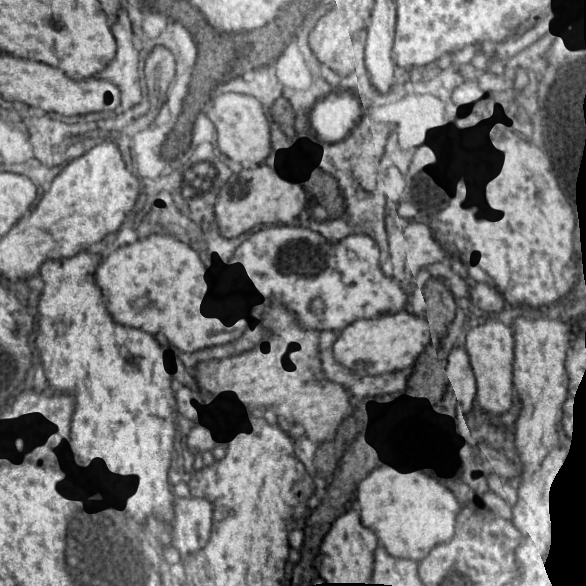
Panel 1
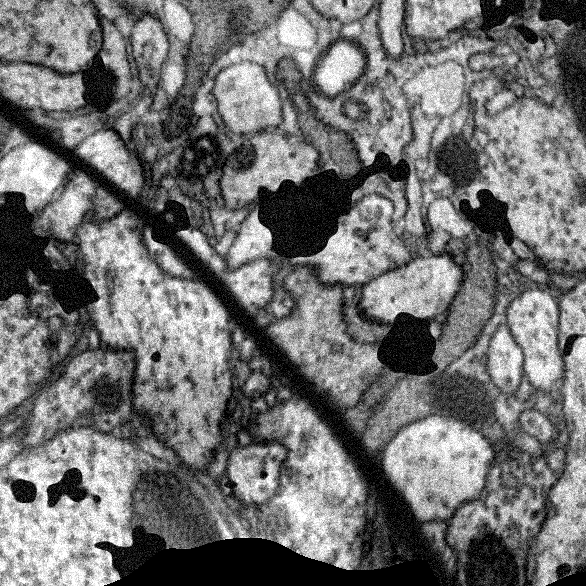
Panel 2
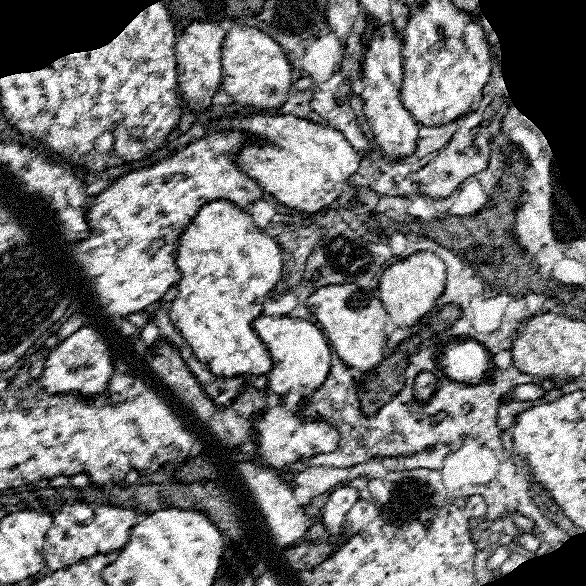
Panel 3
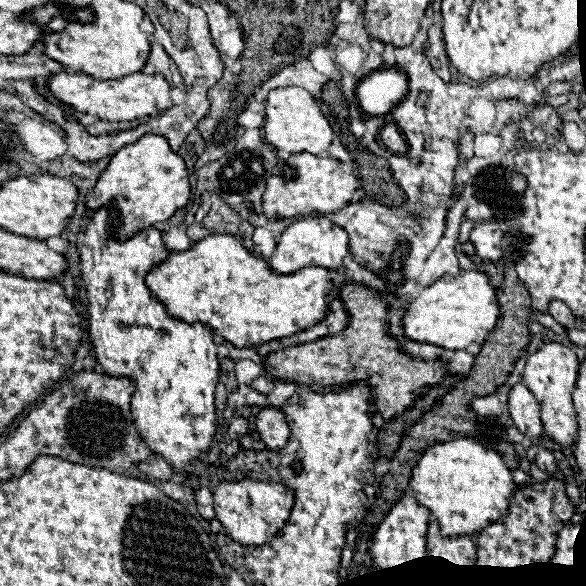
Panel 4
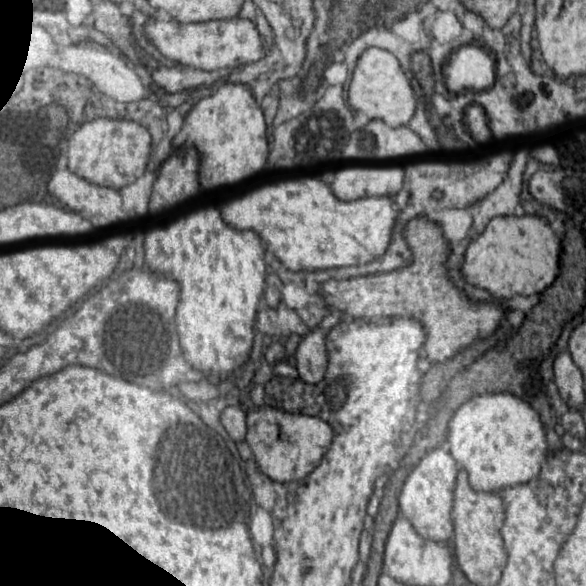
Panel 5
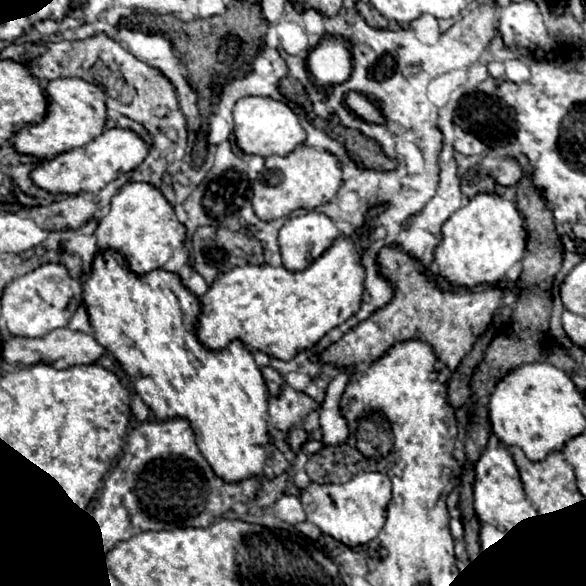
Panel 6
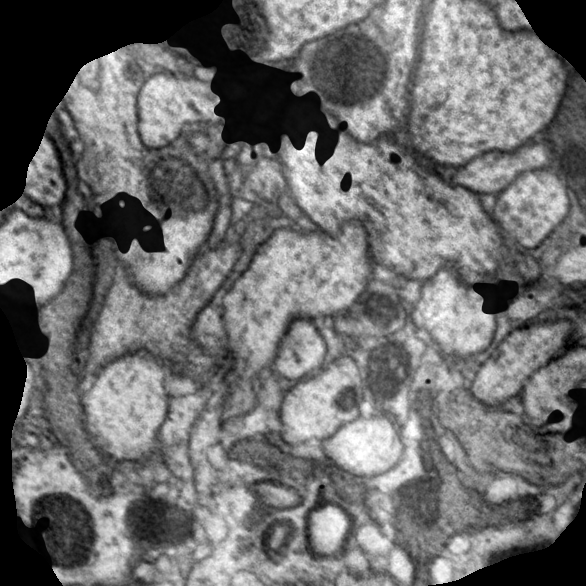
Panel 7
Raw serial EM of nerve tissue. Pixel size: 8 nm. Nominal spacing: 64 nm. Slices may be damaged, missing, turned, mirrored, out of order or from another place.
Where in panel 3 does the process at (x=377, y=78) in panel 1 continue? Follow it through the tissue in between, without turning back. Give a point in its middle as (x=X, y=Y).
(x=528, y=392)

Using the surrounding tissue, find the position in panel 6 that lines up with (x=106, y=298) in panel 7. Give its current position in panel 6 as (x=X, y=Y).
(x=473, y=345)

